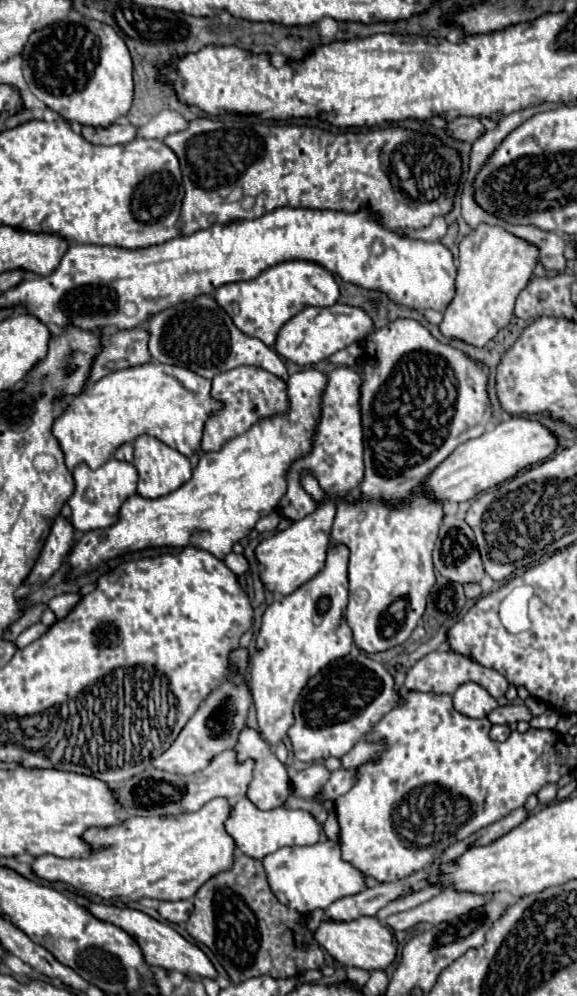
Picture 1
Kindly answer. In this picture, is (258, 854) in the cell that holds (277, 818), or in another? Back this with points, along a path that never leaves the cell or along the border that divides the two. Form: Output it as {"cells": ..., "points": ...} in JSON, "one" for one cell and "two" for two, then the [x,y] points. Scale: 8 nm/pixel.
{"cells":"one","points":[[263,850]]}

